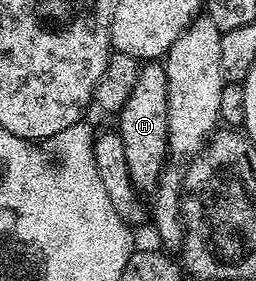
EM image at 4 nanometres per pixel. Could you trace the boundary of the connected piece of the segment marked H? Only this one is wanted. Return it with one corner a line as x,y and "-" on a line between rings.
151,60
140,65
137,84
133,84
133,92
129,100
125,100
125,108
119,111
117,121
117,133
121,136
121,144
125,144
125,164
129,168
129,180
136,191
154,191
169,162
169,84
167,71
158,61

